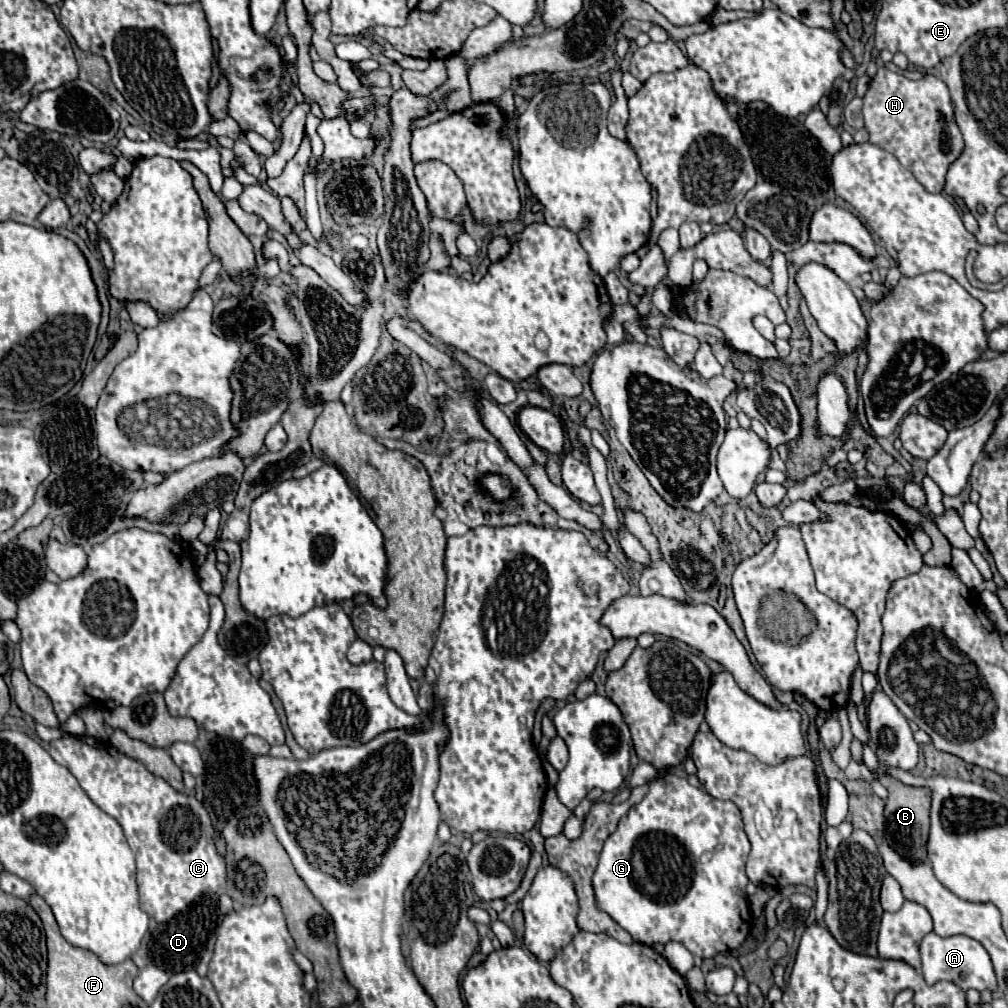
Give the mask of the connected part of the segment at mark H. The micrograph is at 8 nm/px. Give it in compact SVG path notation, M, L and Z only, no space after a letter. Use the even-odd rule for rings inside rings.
M879 67L877 75L871 79L869 91L863 97L863 119L865 129L869 131L869 143L893 153L897 161L905 165L929 193L943 191L945 169L957 159L957 153L961 153L961 133L953 117L953 105L949 103L949 89L939 77L925 75L919 81L911 81L885 67Z

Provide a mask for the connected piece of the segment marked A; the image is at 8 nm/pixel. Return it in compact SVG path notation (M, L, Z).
M929 933L923 943L921 943L921 955L923 955L923 977L929 985L937 981L949 981L961 987L963 991L967 989L977 989L977 991L997 991L997 977L993 971L993 961L985 947L965 935L953 935L953 937L939 937L935 933Z

